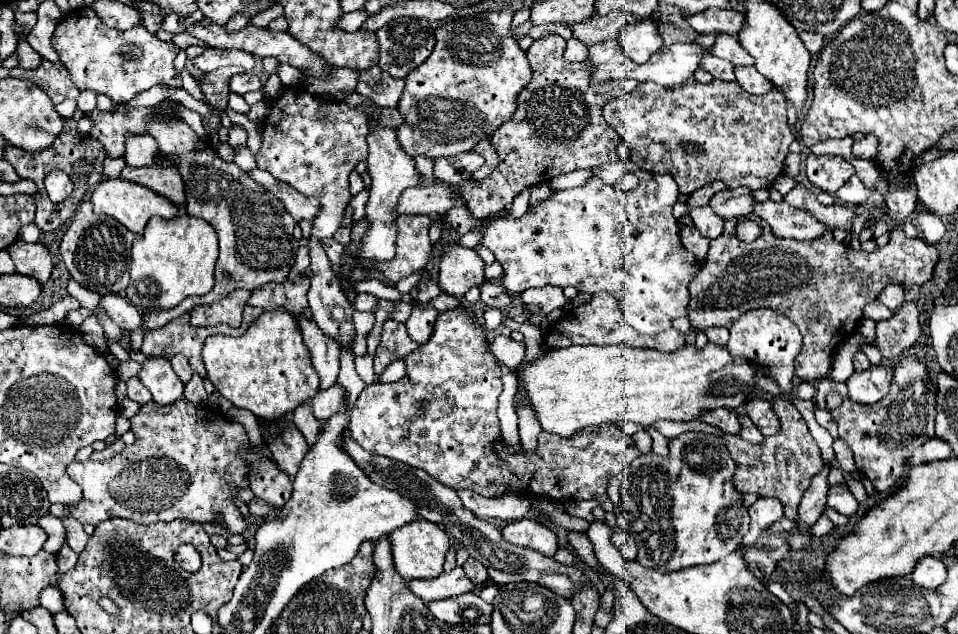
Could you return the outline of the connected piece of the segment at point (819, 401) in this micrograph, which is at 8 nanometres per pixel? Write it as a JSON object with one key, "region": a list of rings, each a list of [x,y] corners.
{"region":[[[906,356],[894,366],[894,380],[888,396],[884,400],[864,406],[848,398],[848,390],[844,382],[834,382],[830,376],[822,378],[816,386],[816,406],[826,408],[828,392],[836,390],[844,396],[842,406],[832,410],[832,418],[838,424],[840,438],[854,452],[854,460],[858,470],[872,480],[878,492],[888,492],[896,486],[900,476],[906,470],[906,462],[912,456],[914,448],[922,446],[926,440],[934,436],[934,416],[936,416],[936,396],[934,386],[928,380],[926,364],[918,362],[912,356]]]}

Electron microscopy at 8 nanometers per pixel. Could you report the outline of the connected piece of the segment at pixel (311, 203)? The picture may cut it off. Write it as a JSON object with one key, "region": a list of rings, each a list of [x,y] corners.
{"region":[[[254,168],[248,172],[248,176],[252,180],[256,180],[260,186],[264,186],[266,192],[274,194],[286,208],[286,212],[298,222],[298,220],[312,220],[312,216],[316,216],[316,210],[320,210],[320,204],[316,204],[316,198],[308,198],[300,192],[296,192],[294,188],[288,188],[288,184],[280,184],[278,180],[274,180],[272,174],[268,174],[266,170]]]}

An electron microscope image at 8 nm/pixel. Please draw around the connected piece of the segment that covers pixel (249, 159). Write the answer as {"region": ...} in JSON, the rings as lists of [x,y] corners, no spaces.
{"region":[[[232,146],[234,148],[234,162],[244,170],[248,172],[248,168],[254,168],[256,162],[254,162],[254,154],[250,152],[248,146]]]}

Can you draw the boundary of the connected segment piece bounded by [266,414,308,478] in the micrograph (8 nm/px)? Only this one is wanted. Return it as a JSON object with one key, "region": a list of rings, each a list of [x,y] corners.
{"region":[[[290,414],[276,422],[278,426],[284,426],[286,430],[278,436],[278,438],[268,438],[266,440],[270,442],[270,452],[276,460],[276,464],[290,476],[294,478],[296,472],[300,470],[300,460],[306,456],[308,452],[308,444],[302,436],[302,432],[294,426],[294,422],[290,420]]]}

